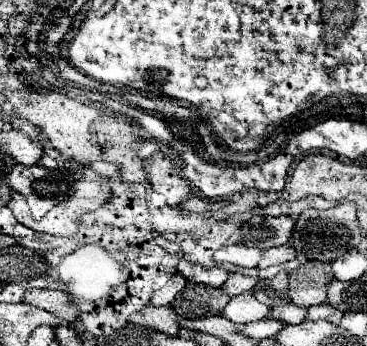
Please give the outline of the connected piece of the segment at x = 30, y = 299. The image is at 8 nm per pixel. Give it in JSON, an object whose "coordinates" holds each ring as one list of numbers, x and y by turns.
{"coordinates":[[29,289,23,295,23,303,27,305,35,305,41,307,65,321,75,321,77,319,77,309,73,307,73,303,67,299,67,295,63,291,49,291,49,289]]}

